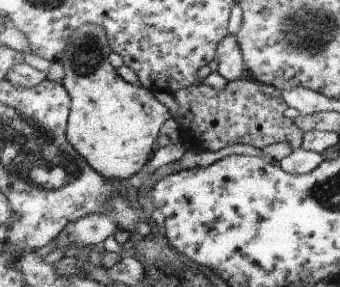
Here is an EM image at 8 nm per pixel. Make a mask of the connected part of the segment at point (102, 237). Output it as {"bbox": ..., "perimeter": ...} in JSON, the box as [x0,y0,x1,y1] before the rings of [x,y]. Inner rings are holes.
{"bbox":[56,214,120,249],"perimeter":[[[92,214],[75,222],[70,222],[57,235],[56,248],[62,249],[66,245],[83,245],[90,247],[96,243],[104,243],[110,235],[120,230],[111,216],[106,214]]]}

